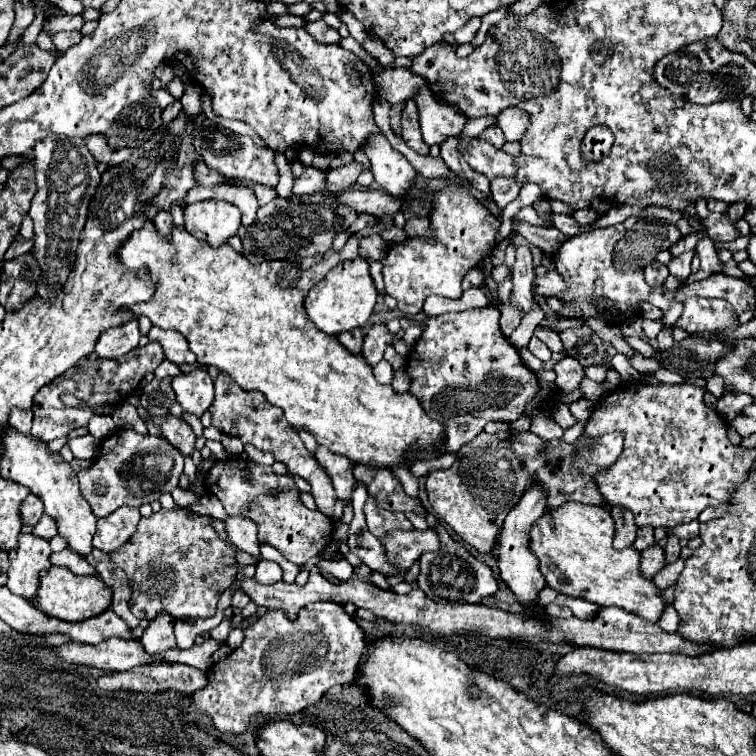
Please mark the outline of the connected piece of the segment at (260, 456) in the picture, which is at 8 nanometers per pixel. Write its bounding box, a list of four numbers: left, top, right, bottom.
[245,446,275,466]

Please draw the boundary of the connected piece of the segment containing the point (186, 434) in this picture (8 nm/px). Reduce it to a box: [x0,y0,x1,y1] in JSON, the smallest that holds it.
[161,414,195,456]

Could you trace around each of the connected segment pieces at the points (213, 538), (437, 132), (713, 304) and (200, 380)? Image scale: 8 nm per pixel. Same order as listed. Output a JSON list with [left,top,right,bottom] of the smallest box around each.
[[109,506,237,620],[413,86,467,146],[677,298,739,338],[171,368,213,416]]

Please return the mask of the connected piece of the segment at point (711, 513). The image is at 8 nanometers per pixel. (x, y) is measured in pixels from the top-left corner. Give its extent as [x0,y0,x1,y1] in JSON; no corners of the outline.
[699,504,729,522]

